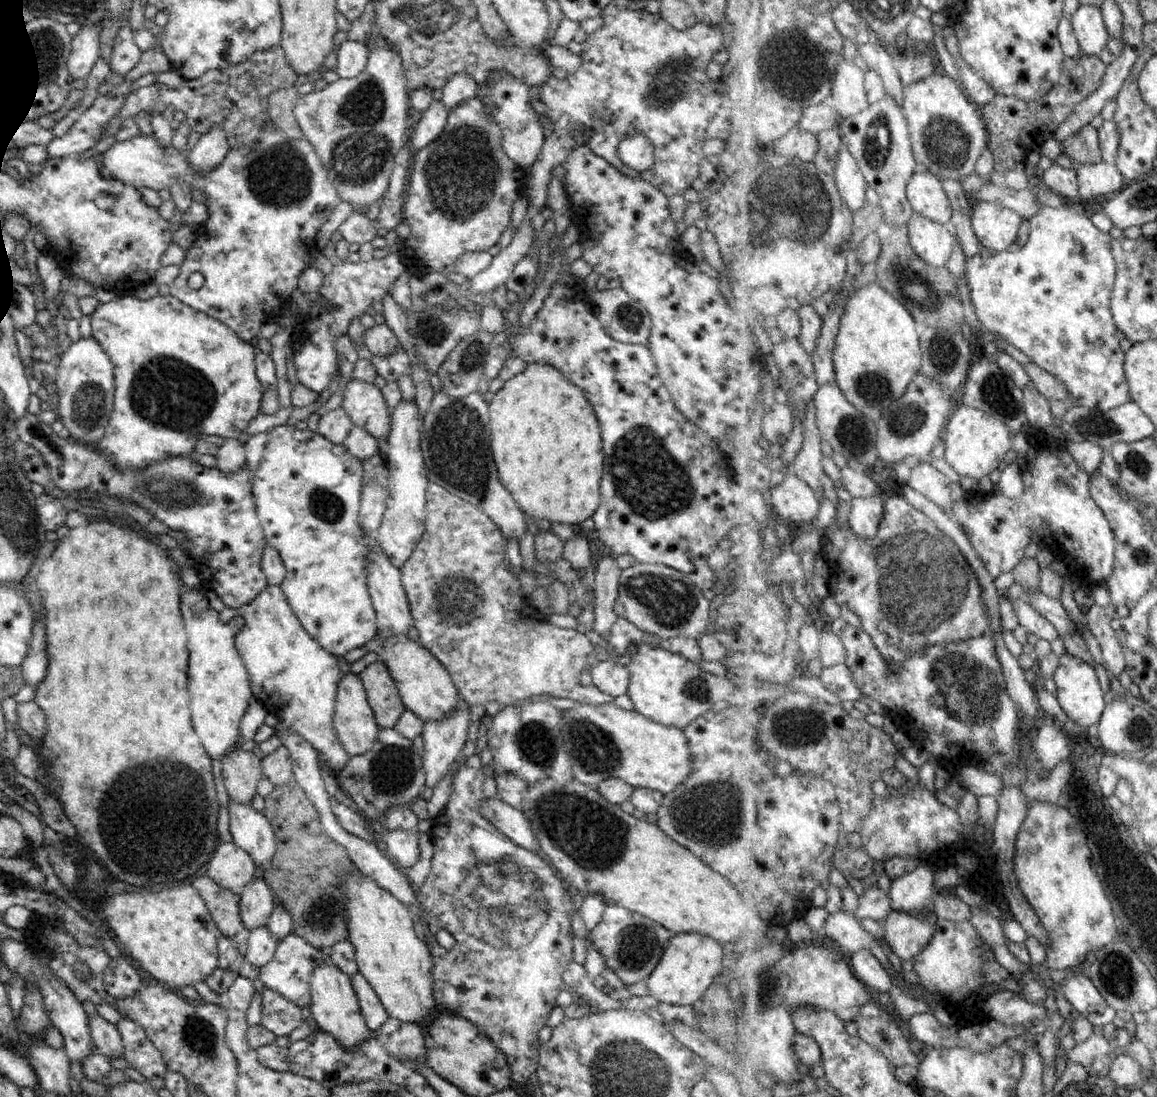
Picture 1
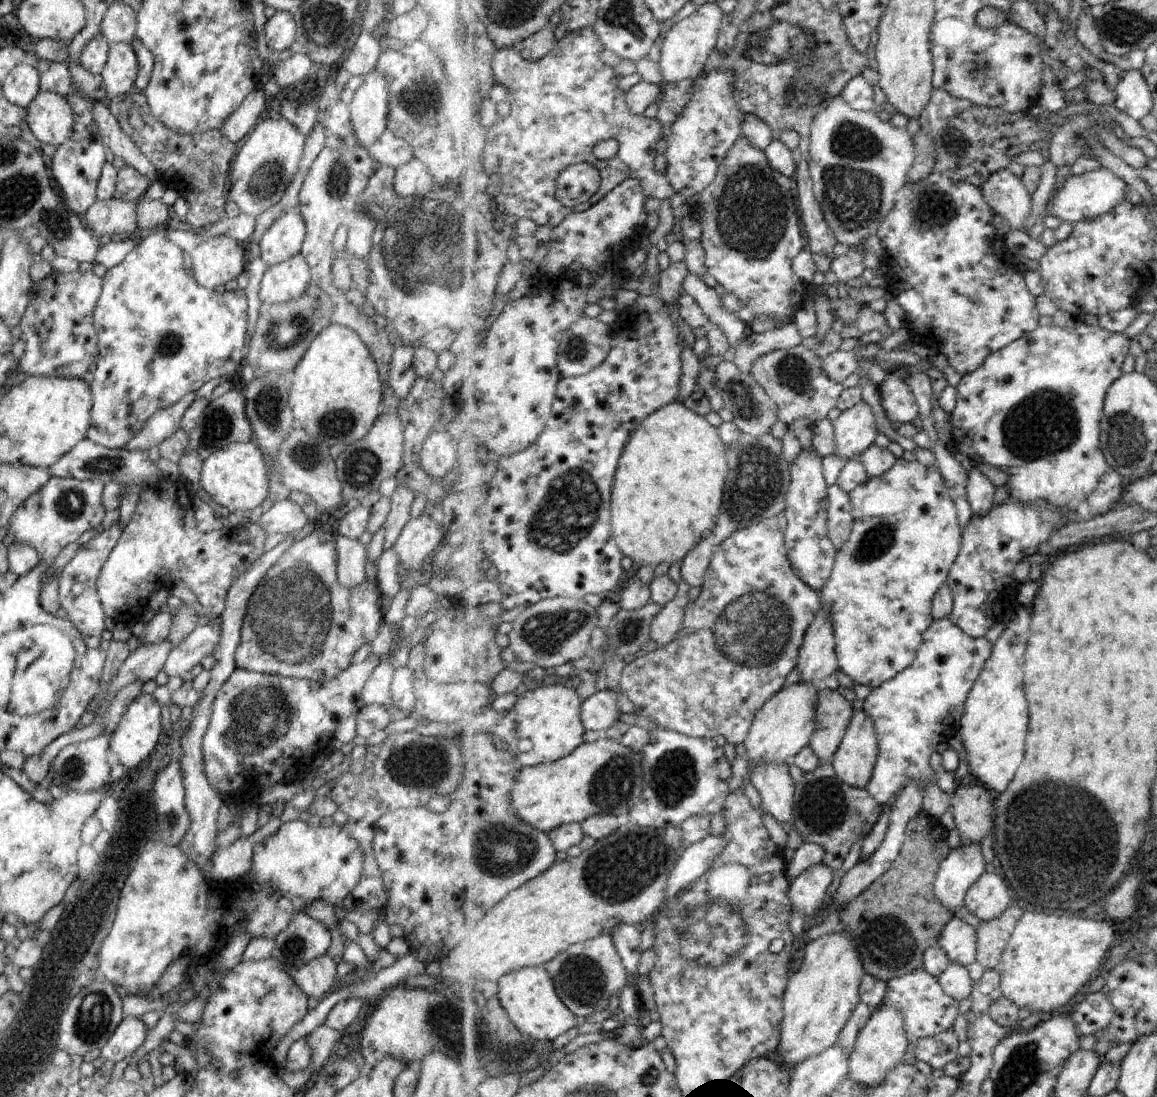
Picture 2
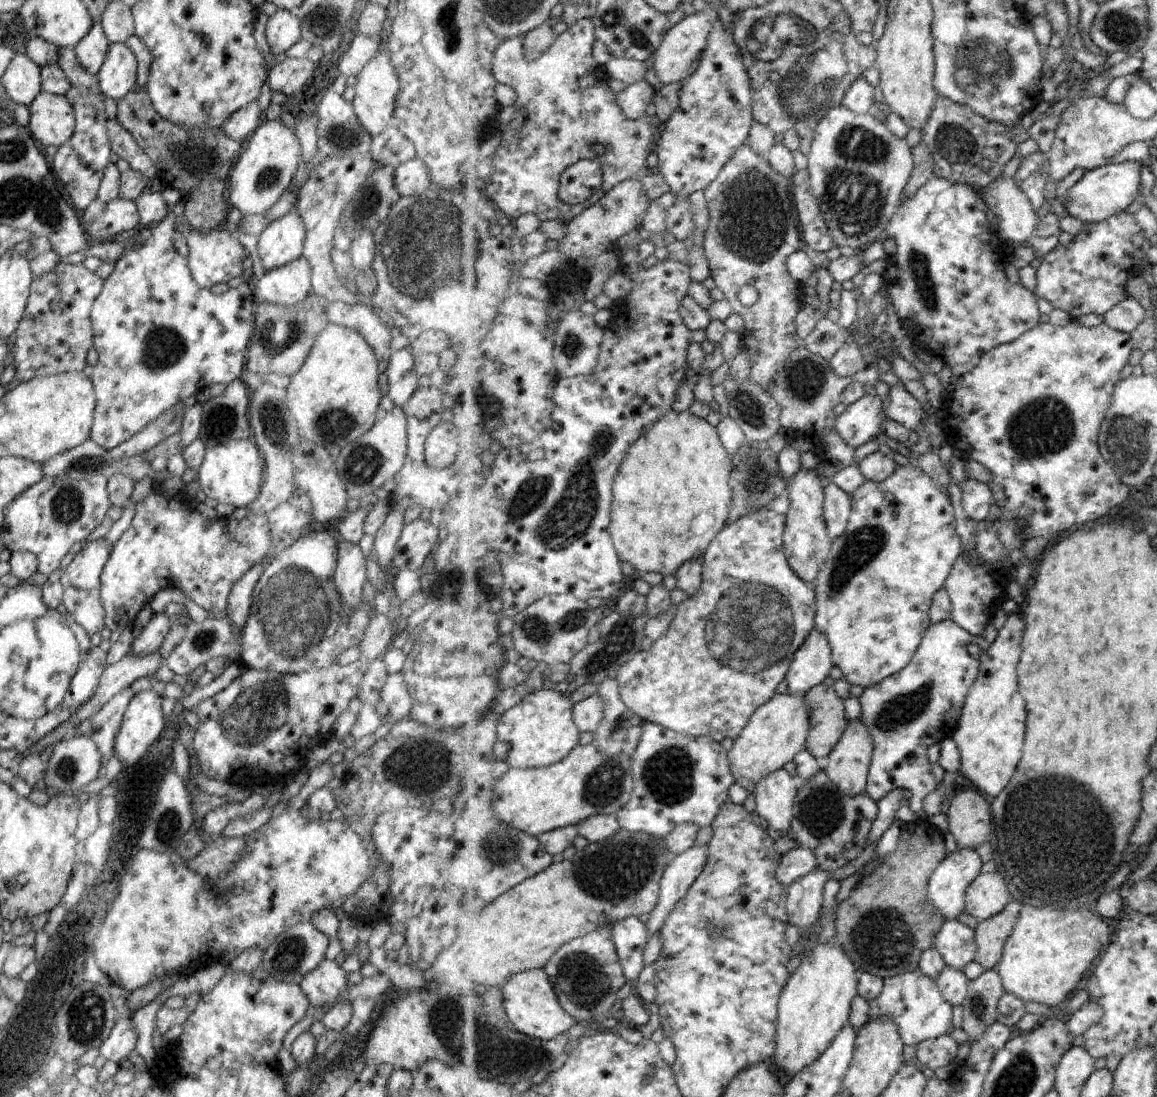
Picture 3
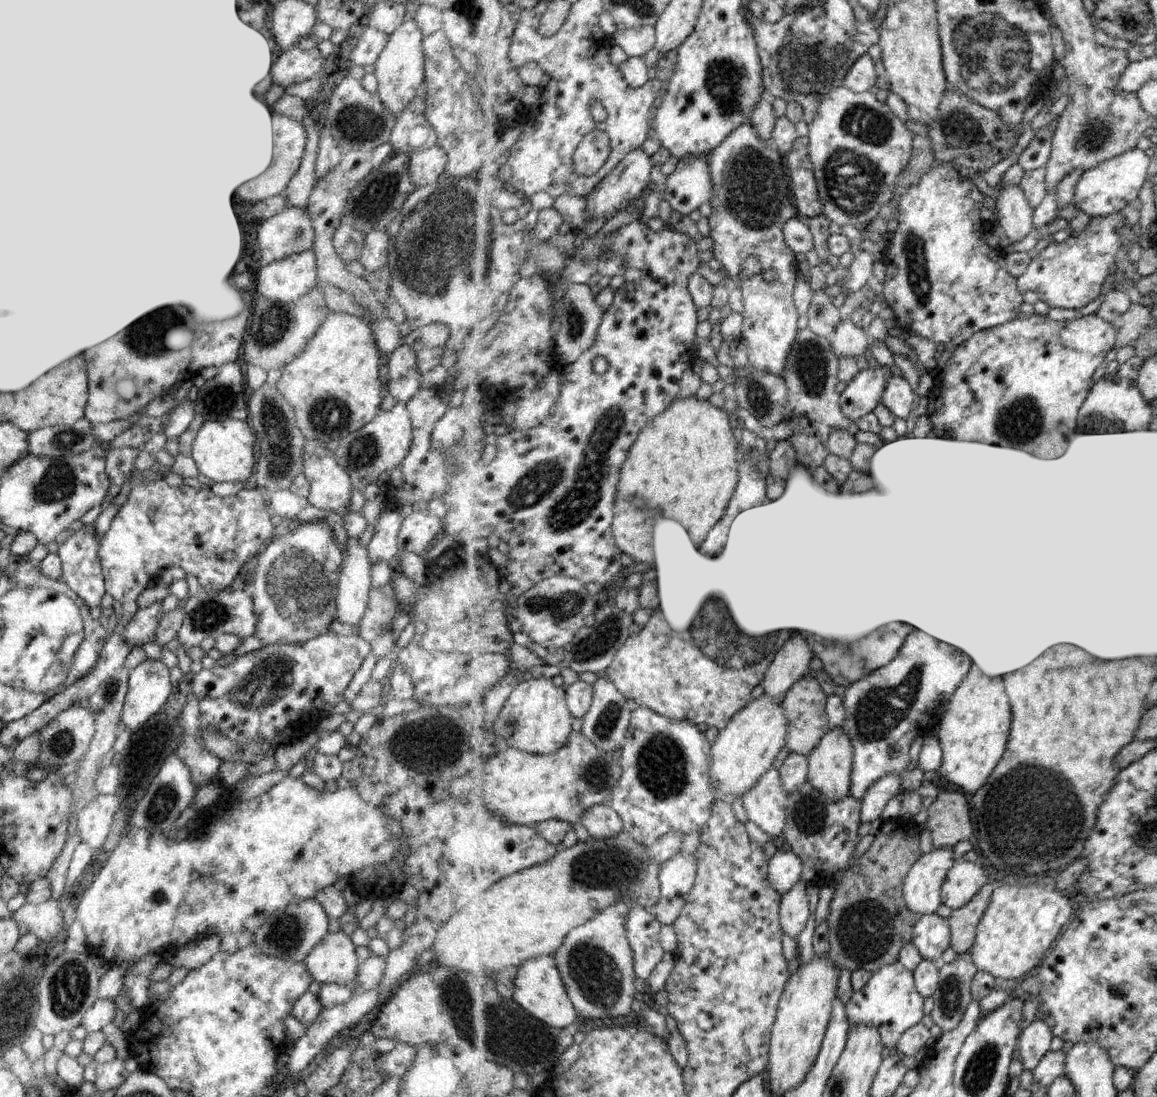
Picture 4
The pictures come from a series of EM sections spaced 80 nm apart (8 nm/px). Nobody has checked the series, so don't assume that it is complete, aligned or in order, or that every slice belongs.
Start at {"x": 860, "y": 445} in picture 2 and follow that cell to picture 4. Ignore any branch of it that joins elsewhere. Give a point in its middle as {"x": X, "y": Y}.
{"x": 866, "y": 392}

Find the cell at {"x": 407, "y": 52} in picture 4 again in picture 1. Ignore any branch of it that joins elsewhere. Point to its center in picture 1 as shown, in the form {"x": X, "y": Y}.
{"x": 848, "y": 98}

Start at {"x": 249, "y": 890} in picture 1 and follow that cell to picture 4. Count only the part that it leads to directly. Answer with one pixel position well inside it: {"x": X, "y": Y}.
{"x": 932, "y": 935}

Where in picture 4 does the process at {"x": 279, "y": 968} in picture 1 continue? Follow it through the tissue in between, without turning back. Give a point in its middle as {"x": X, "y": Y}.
{"x": 890, "y": 998}

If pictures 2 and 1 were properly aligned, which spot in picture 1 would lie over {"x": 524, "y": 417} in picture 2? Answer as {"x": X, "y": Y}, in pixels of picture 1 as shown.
{"x": 689, "y": 382}

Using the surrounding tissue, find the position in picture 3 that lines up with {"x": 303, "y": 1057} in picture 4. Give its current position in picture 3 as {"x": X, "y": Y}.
{"x": 304, "y": 1086}

